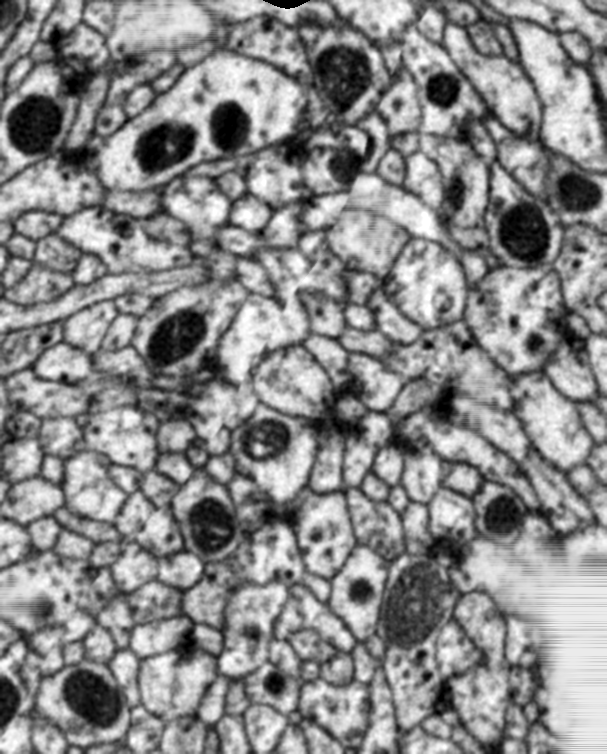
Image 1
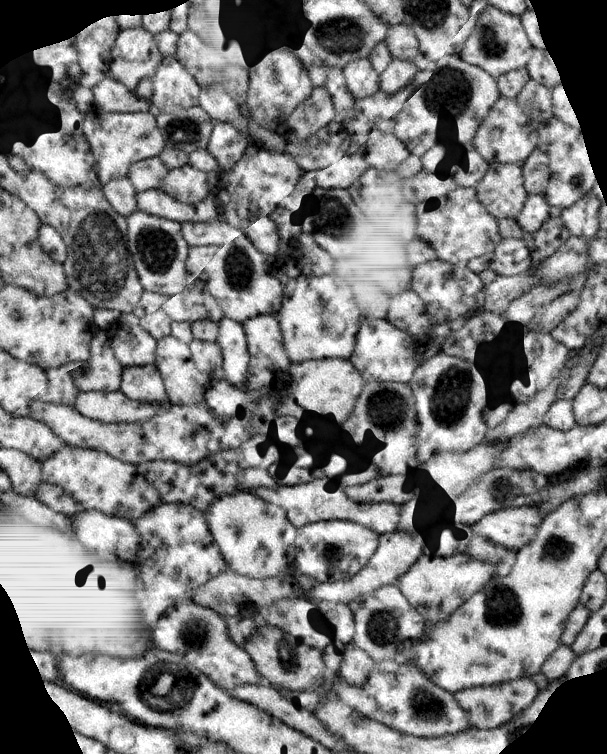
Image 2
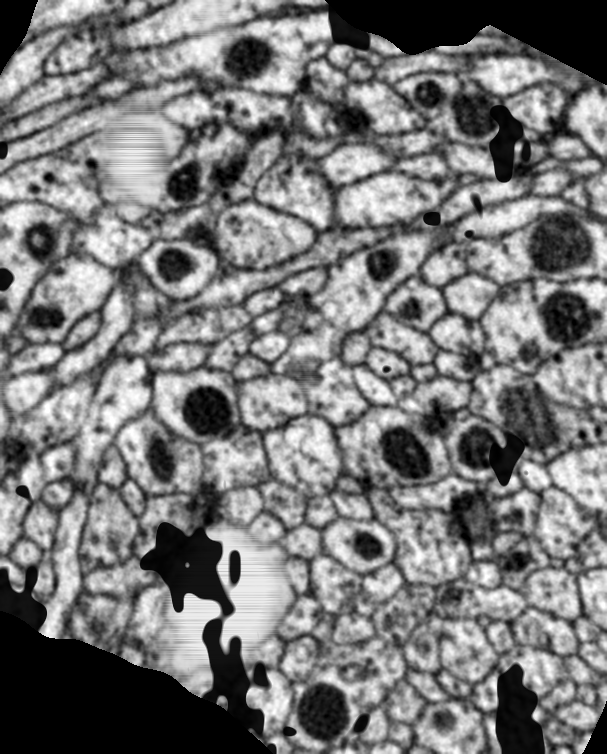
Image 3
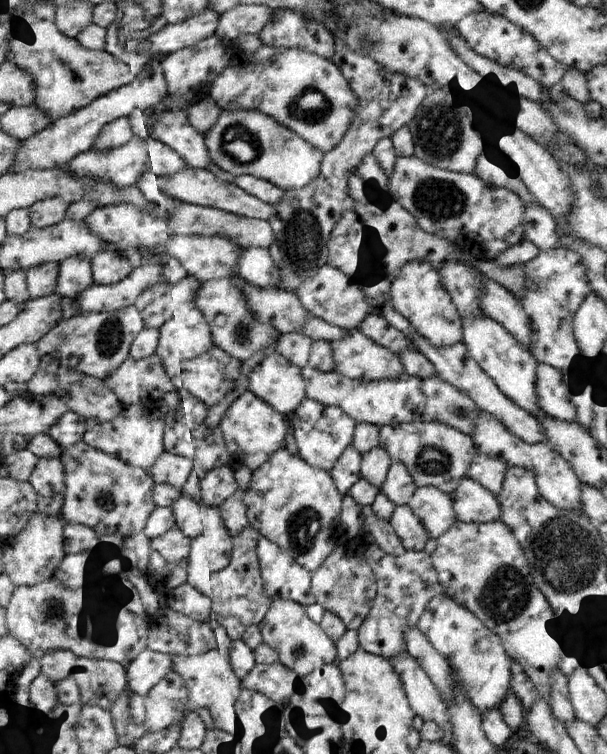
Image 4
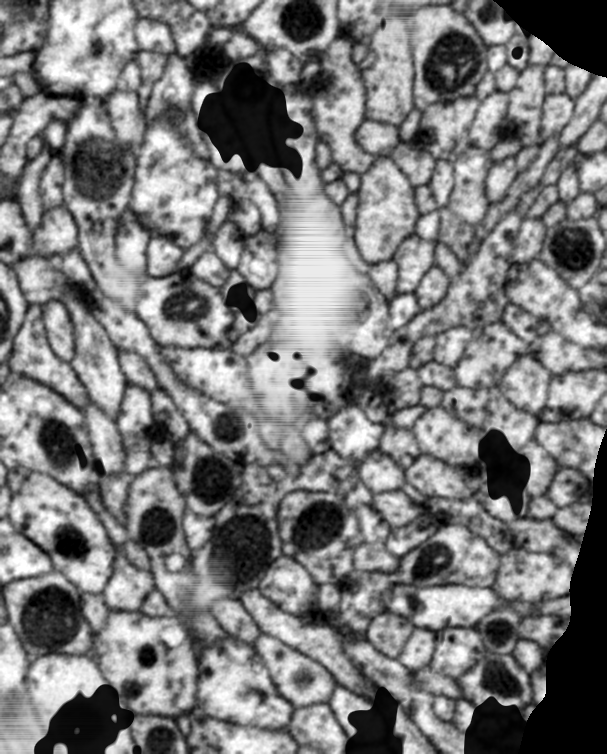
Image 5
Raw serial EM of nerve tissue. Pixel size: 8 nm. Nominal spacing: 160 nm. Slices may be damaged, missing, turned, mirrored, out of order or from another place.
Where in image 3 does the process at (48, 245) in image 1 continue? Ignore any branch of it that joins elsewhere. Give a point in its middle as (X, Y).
(41, 523)

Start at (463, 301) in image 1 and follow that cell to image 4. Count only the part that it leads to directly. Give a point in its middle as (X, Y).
(417, 293)

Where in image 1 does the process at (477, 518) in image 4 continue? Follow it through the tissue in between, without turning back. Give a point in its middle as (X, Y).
(501, 514)

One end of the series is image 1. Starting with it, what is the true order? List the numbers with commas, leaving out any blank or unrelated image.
1, 2, 3, 4, 5

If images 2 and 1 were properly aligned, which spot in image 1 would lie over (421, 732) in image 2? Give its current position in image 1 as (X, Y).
(353, 56)

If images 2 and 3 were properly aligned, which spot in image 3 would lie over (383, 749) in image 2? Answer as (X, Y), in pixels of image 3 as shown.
(29, 117)

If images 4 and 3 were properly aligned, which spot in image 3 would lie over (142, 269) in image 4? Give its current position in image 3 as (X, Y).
(73, 464)

